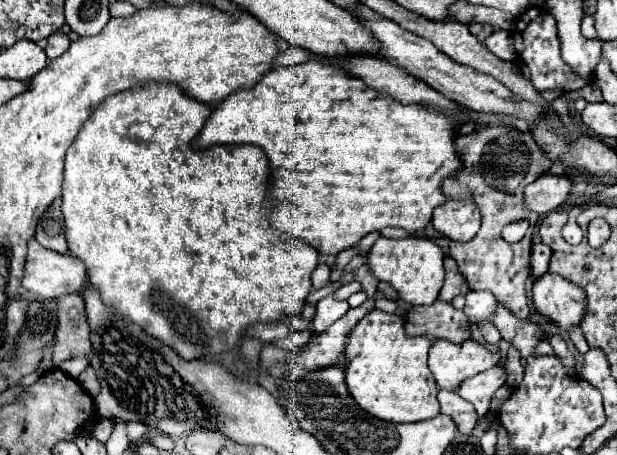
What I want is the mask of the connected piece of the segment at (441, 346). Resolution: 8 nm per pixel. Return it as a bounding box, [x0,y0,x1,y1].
[428,339,500,391]

